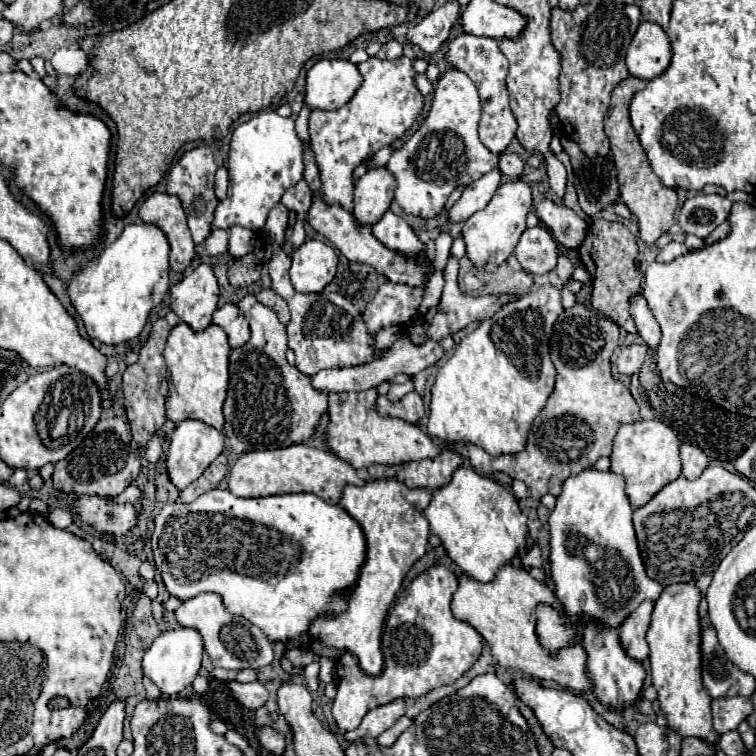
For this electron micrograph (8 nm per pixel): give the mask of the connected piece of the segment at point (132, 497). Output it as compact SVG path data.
M129 485L123 493L119 493L117 497L111 497L113 503L135 503L141 497L141 491L135 485Z

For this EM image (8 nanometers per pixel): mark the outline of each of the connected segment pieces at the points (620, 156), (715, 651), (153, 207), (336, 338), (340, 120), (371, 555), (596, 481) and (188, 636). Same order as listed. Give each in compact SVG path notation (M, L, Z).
M629 75L613 89L609 115L605 119L605 135L609 137L613 161L617 167L617 181L619 181L621 199L629 207L629 211L637 217L637 223L639 223L639 239L645 243L655 243L673 225L673 217L675 217L675 209L677 209L677 193L673 189L665 187L657 179L657 175L653 173L653 169L647 161L647 155L645 155L645 151L643 151L643 147L631 127L631 121L629 121L627 107L631 103L631 97L633 97L633 93L637 93L645 85L647 85L647 81Z
M713 627L703 629L701 655L703 655L703 685L713 699L735 695L751 697L755 693L755 677L743 673L725 657Z
M155 191L139 207L139 217L145 223L155 223L165 231L171 245L171 269L185 273L195 255L195 243L191 239L179 197Z
M279 203L269 211L267 223L263 227L263 233L269 237L273 245L273 255L267 261L267 271L271 277L271 289L283 297L291 311L291 321L287 325L289 335L289 347L297 355L297 369L301 373L307 373L313 377L319 369L329 369L335 365L361 365L367 361L373 361L379 357L373 351L373 339L367 337L367 327L363 325L363 319L359 317L359 309L353 307L349 299L345 299L339 293L299 293L293 289L289 281L289 267L291 259L281 249L285 243L285 231L287 231L287 217L289 209Z
M369 57L357 65L363 81L351 101L333 113L311 113L309 133L315 161L321 173L321 197L331 205L353 209L353 169L381 147L399 139L417 119L423 107L423 95L415 87L413 61L403 57Z
M375 479L363 487L347 485L339 507L345 509L365 533L365 563L359 569L355 585L341 591L347 601L347 609L339 615L319 615L309 621L309 635L327 647L349 651L359 659L359 665L369 675L379 675L383 669L381 655L381 631L387 611L401 589L403 577L427 551L429 523L423 517L423 509L429 505L431 493L425 489L407 489L393 479Z
M585 469L565 481L563 491L557 497L557 505L549 517L549 567L555 597L563 615L559 615L557 607L539 603L535 627L539 643L551 655L559 649L571 647L581 635L585 623L595 623L603 629L619 629L627 619L627 605L629 609L635 609L645 599L655 601L659 597L663 587L645 571L631 513L633 509L625 495L623 475Z
M171 629L161 633L153 645L145 651L143 657L143 675L149 677L163 695L177 695L181 693L185 687L189 687L193 683L193 679L199 673L201 667L201 655L203 655L203 641L199 637L199 633L195 633L195 629Z

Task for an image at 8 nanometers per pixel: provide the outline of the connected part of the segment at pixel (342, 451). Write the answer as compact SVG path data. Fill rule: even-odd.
M375 389L363 393L329 393L329 423L325 429L325 445L343 461L353 465L355 469L367 469L373 463L383 465L399 465L413 459L435 457L439 451L447 449L443 445L435 445L429 435L425 435L417 425L411 425L403 419L381 417L375 411Z

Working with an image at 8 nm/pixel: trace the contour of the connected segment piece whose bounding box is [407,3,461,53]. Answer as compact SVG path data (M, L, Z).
M447 3L441 9L435 9L419 25L409 29L407 33L409 43L417 45L425 53L435 53L447 41L451 27L459 19L459 13L461 13L459 3Z

